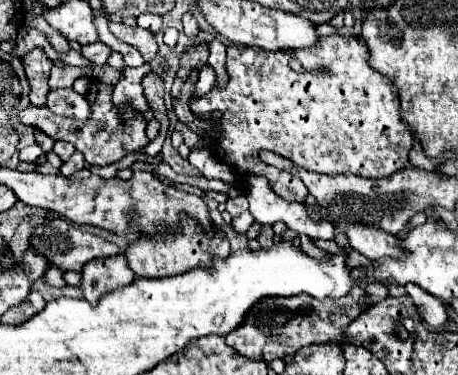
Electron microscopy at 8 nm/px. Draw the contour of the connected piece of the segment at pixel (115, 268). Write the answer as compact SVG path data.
M122 254L114 258L96 258L84 264L80 290L90 304L98 304L104 294L120 290L132 280L134 272Z

